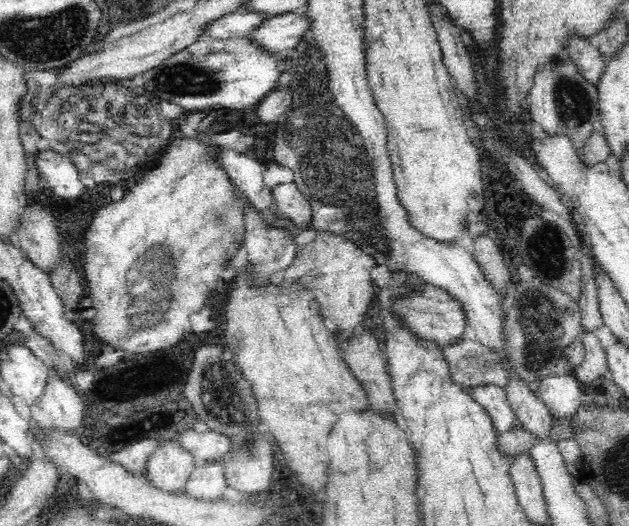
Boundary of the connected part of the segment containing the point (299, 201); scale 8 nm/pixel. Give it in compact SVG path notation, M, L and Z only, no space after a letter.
M295 181L279 184L272 189L275 206L281 213L289 215L300 230L313 229L314 210L311 201L299 190Z

